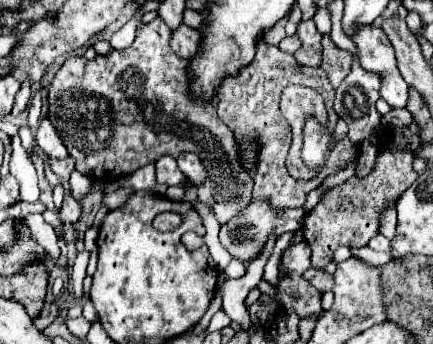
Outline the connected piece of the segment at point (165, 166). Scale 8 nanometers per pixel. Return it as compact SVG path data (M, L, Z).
M161 156L161 158L157 160L157 182L159 182L159 184L165 182L167 186L173 186L173 184L187 184L187 178L185 178L185 174L179 170L175 158Z

